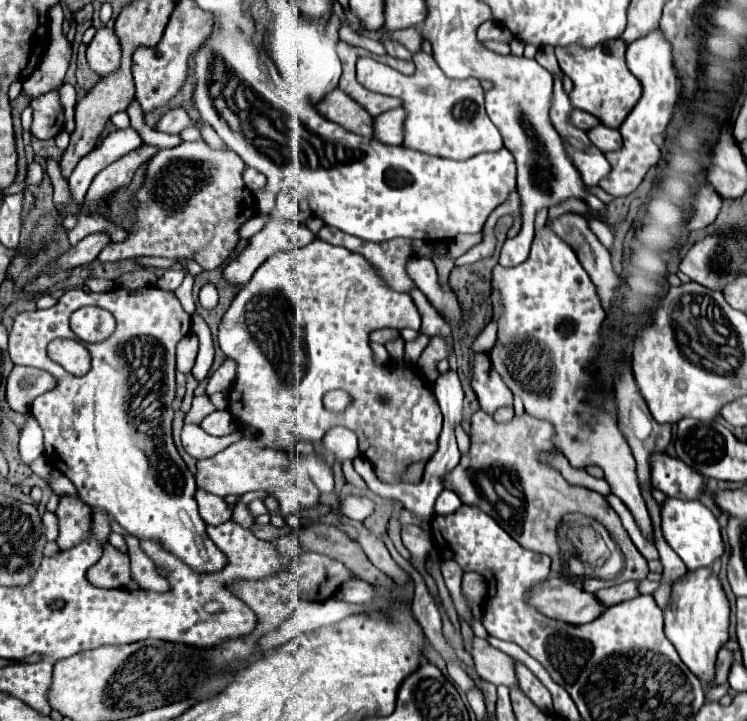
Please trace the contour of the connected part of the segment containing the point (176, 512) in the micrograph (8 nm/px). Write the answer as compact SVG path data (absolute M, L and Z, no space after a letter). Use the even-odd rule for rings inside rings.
M115 287L107 293L85 293L83 289L71 289L59 299L55 307L25 311L15 317L13 329L9 333L9 353L15 365L39 367L59 377L59 387L31 403L31 415L43 429L45 459L53 469L61 471L73 481L83 503L105 509L121 527L139 539L159 539L171 553L175 553L195 571L213 573L225 565L225 555L221 555L215 543L207 539L205 523L199 517L195 503L195 477L181 459L171 431L175 399L175 347L187 333L189 315L183 311L179 299L171 291L163 291L159 287L143 287L135 291ZM81 305L97 305L107 309L115 317L117 327L103 343L87 343L87 351L93 357L91 373L75 377L61 365L53 363L45 349L47 343L51 343L55 337L75 337L69 327L69 317ZM129 343L131 349L127 357L125 347Z

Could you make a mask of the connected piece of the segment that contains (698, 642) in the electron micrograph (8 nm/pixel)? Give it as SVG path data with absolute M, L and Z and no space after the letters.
M711 567L687 571L671 587L669 605L663 609L665 635L675 645L681 661L691 669L701 683L709 685L715 671L715 659L721 645L729 639L729 601Z

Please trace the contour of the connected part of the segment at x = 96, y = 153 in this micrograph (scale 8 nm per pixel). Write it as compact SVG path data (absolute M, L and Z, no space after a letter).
M117 129L113 133L109 133L91 153L87 153L77 167L73 169L71 177L69 177L69 187L71 187L71 195L75 197L77 203L83 203L85 193L93 181L93 177L103 171L109 163L117 161L119 157L131 153L133 149L141 147L143 139L141 135L133 129Z

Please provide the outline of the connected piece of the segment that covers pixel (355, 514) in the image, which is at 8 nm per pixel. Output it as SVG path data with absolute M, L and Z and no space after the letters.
M347 495L345 499L339 501L337 507L339 507L339 511L341 511L345 517L349 517L349 519L361 523L375 511L375 501L371 501L369 497Z

